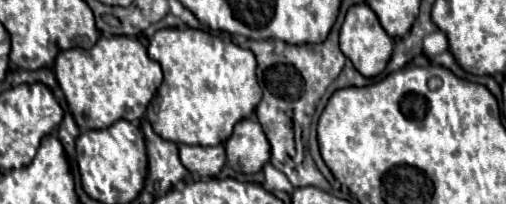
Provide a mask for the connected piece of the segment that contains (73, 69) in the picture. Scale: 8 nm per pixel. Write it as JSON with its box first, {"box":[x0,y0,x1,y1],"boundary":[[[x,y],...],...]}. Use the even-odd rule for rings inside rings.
{"box":[54,37,162,131],"boundary":[[[100,37],[90,51],[62,51],[56,59],[54,71],[74,121],[82,131],[106,129],[118,119],[142,119],[150,99],[162,85],[160,65],[150,61],[146,47],[138,39],[130,37]]]}

